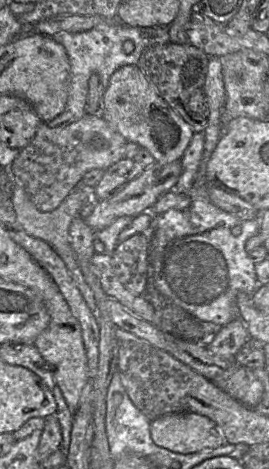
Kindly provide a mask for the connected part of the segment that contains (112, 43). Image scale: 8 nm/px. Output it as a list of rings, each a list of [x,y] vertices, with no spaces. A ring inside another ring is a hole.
[[[116,18],[104,19],[105,21],[88,31],[79,33],[61,31],[52,36],[57,43],[64,47],[68,55],[70,62],[70,81],[65,109],[56,118],[46,122],[49,128],[55,128],[64,123],[77,121],[85,115],[88,80],[91,74],[98,74],[105,90],[108,87],[112,74],[122,66],[136,65],[146,48],[153,45],[170,43],[168,27],[133,27],[121,23]],[[126,41],[131,41],[134,44],[134,50],[130,54],[126,54],[123,50],[123,44]]]

